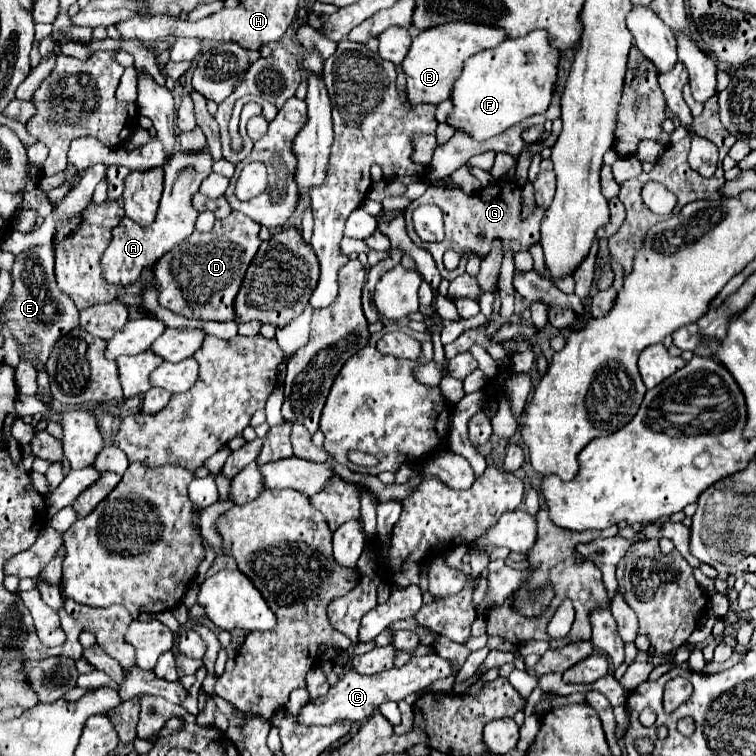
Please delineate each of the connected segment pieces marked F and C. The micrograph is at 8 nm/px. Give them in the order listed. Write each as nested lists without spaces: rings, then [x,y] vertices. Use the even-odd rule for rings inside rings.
[[[533,30],[523,38],[507,38],[497,48],[469,58],[453,86],[453,110],[447,124],[477,140],[489,140],[533,114],[543,114],[551,102],[559,72],[559,52],[549,46],[545,30]]]
[[[429,652],[421,658],[413,658],[409,664],[405,664],[403,668],[391,668],[373,676],[361,676],[357,672],[345,672],[339,682],[335,686],[329,688],[329,692],[317,700],[307,702],[301,710],[299,716],[295,718],[297,724],[301,726],[331,726],[333,722],[363,722],[367,720],[383,702],[399,702],[403,700],[407,694],[419,692],[427,686],[431,686],[435,680],[439,678],[447,678],[451,674],[451,664],[447,660],[443,660],[441,656],[437,656],[435,652]]]

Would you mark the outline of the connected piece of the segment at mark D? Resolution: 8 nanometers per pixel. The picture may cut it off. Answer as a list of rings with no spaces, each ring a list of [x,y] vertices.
[[[231,212],[227,218],[217,220],[211,232],[195,230],[153,266],[159,304],[185,318],[217,322],[235,320],[233,300],[241,288],[245,270],[261,244],[259,230],[261,226],[241,212]]]

